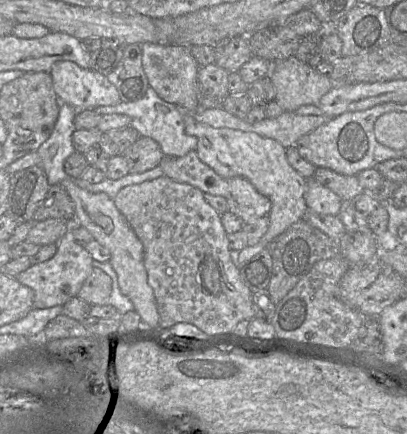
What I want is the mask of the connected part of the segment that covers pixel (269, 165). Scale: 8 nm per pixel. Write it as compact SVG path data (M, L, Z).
M184 113L185 133L197 138L197 156L223 178L241 177L248 180L255 189L271 201L269 228L254 246L247 246L239 252L239 264L245 264L290 225L305 218L307 205L304 193L307 180L291 167L286 158L286 148L277 141L253 132L230 128L214 128L196 121L192 113Z

